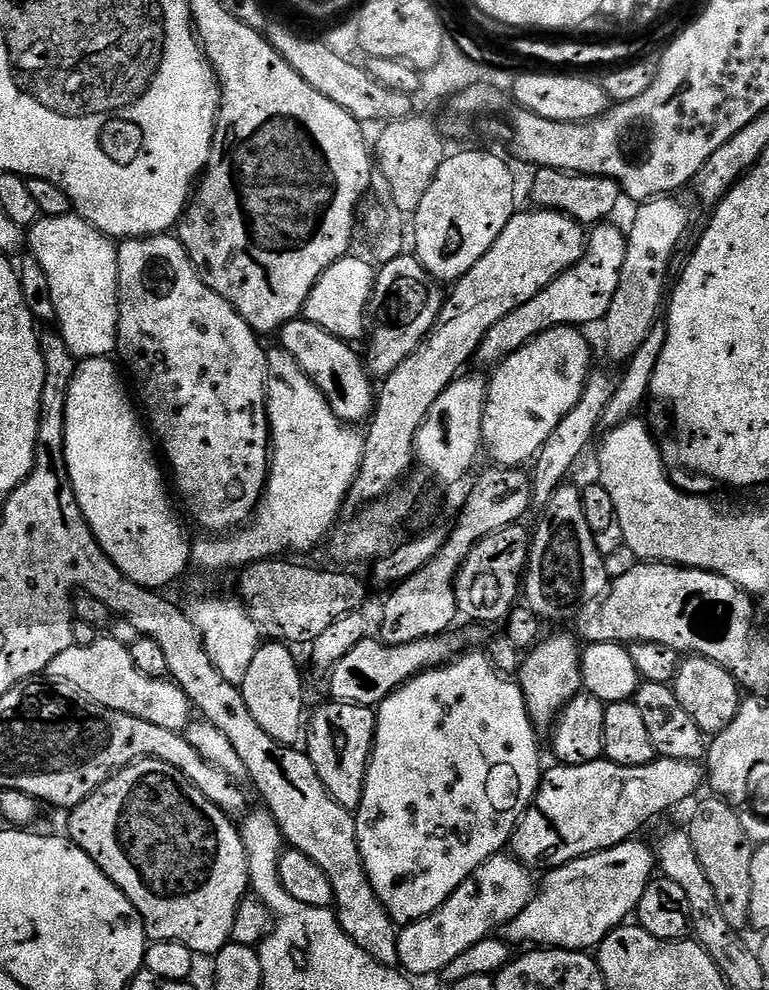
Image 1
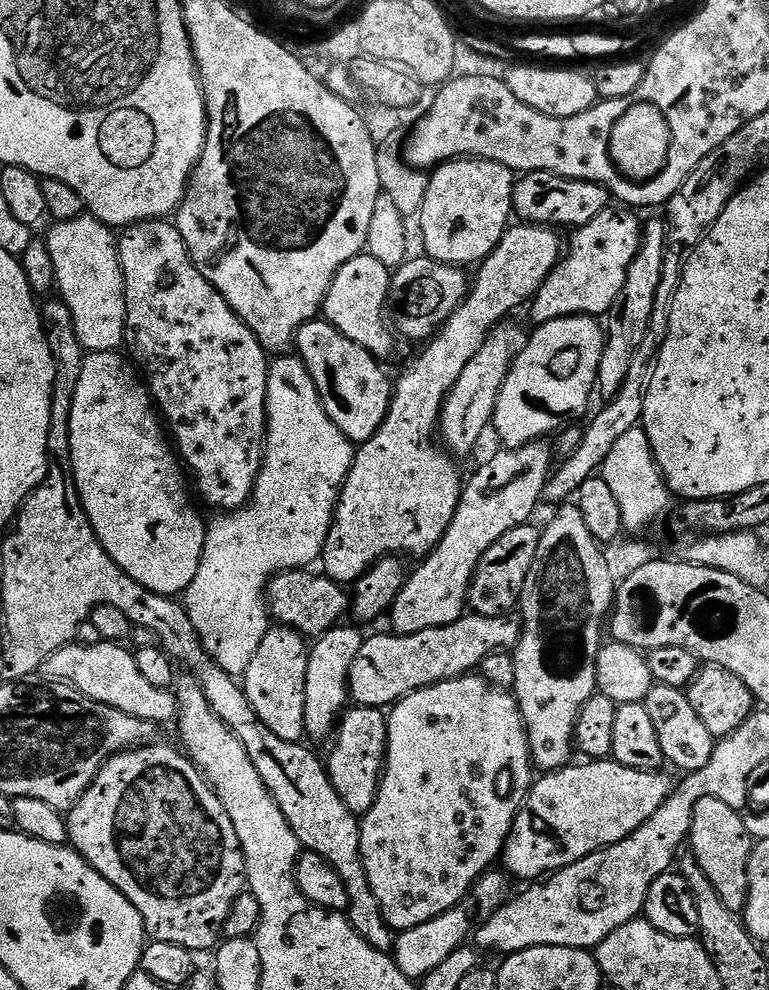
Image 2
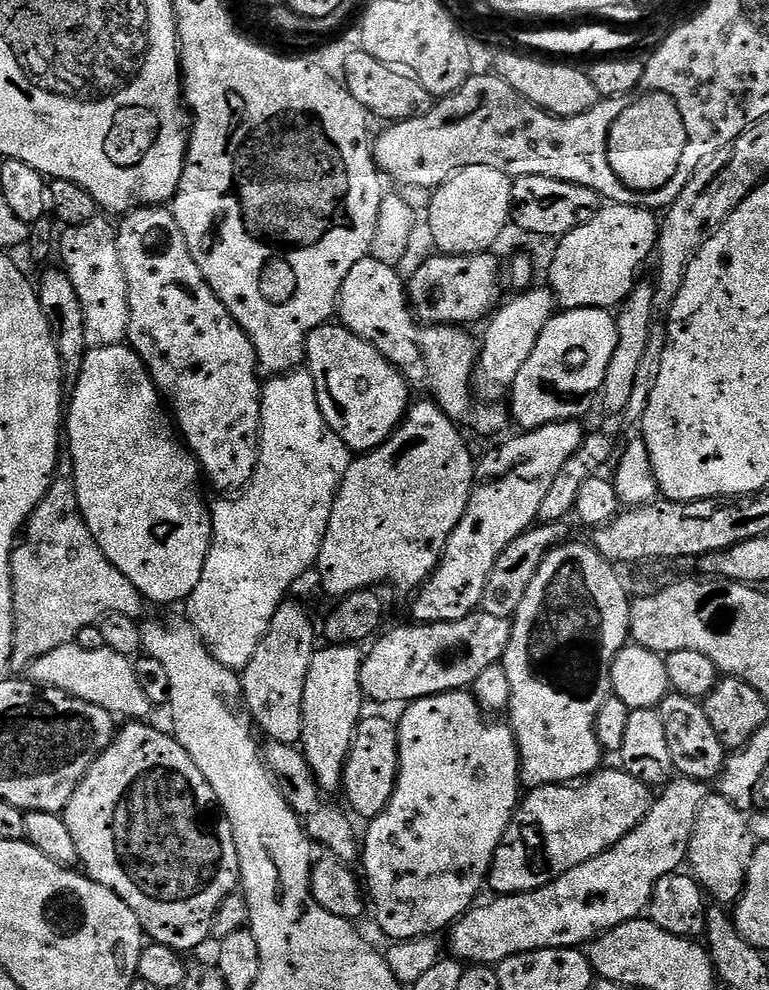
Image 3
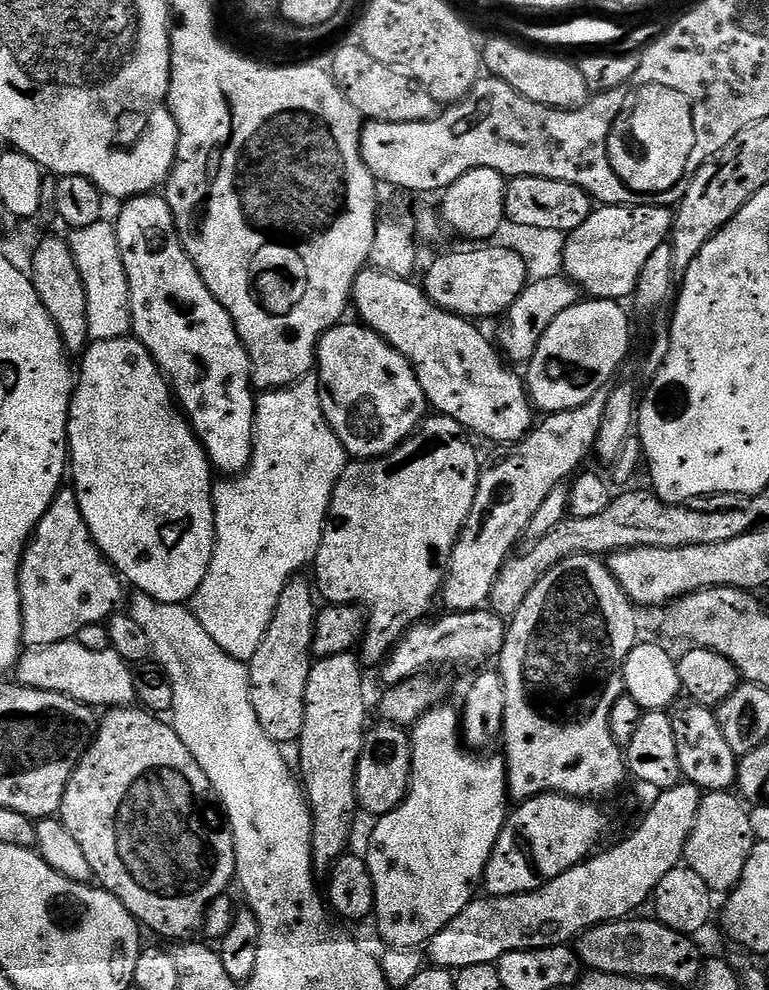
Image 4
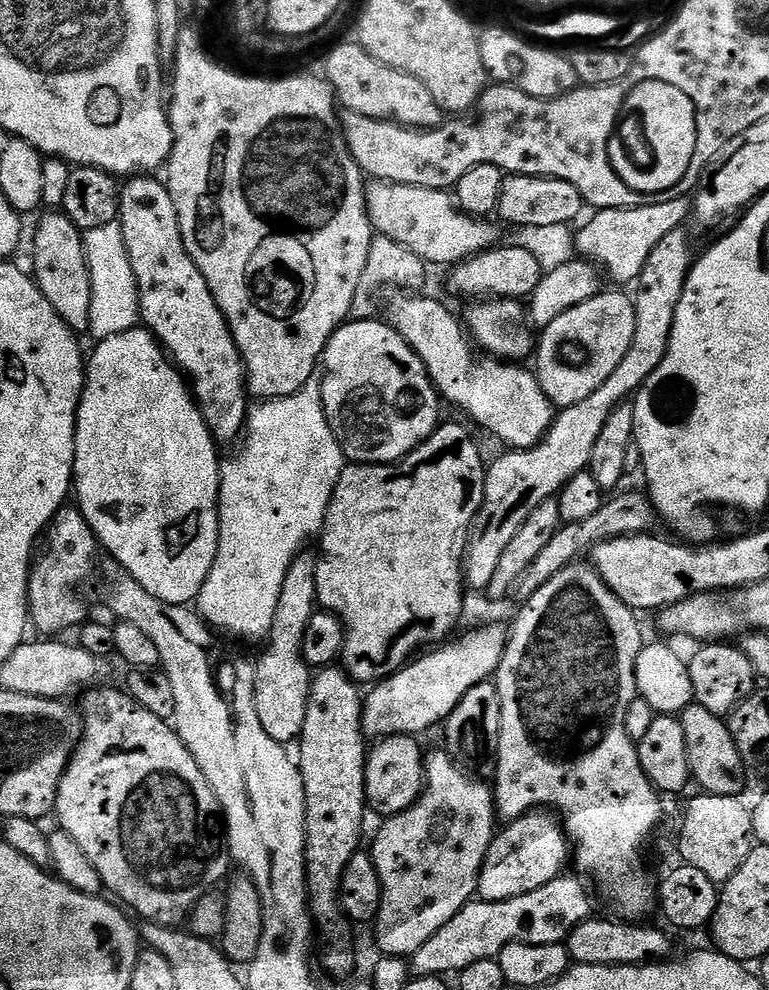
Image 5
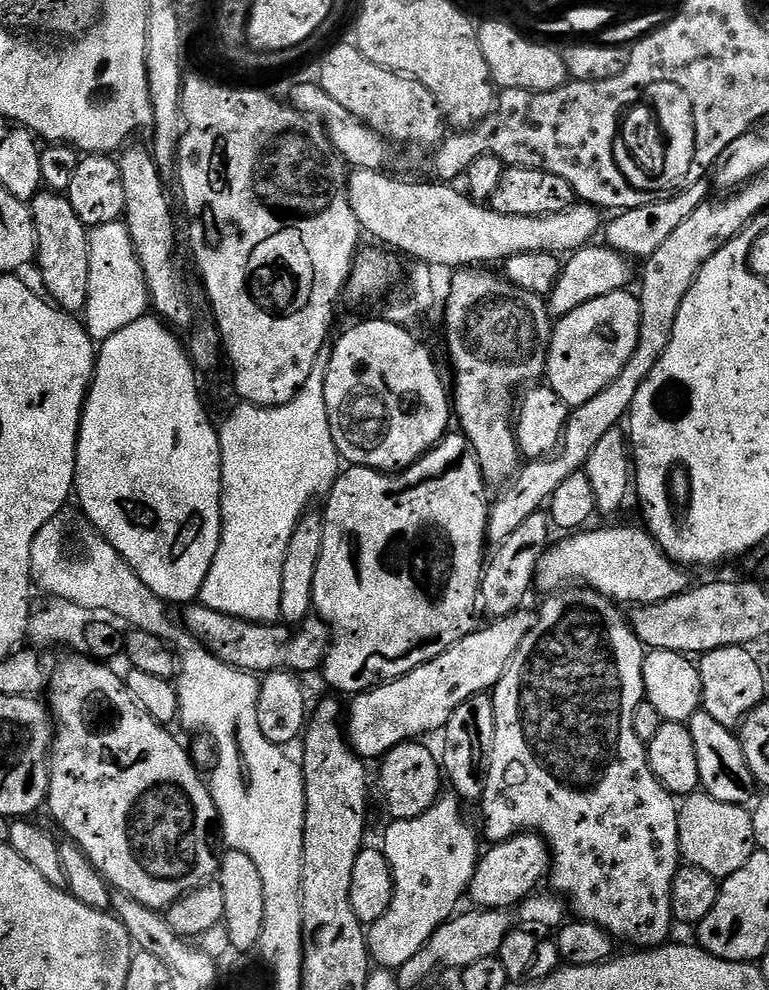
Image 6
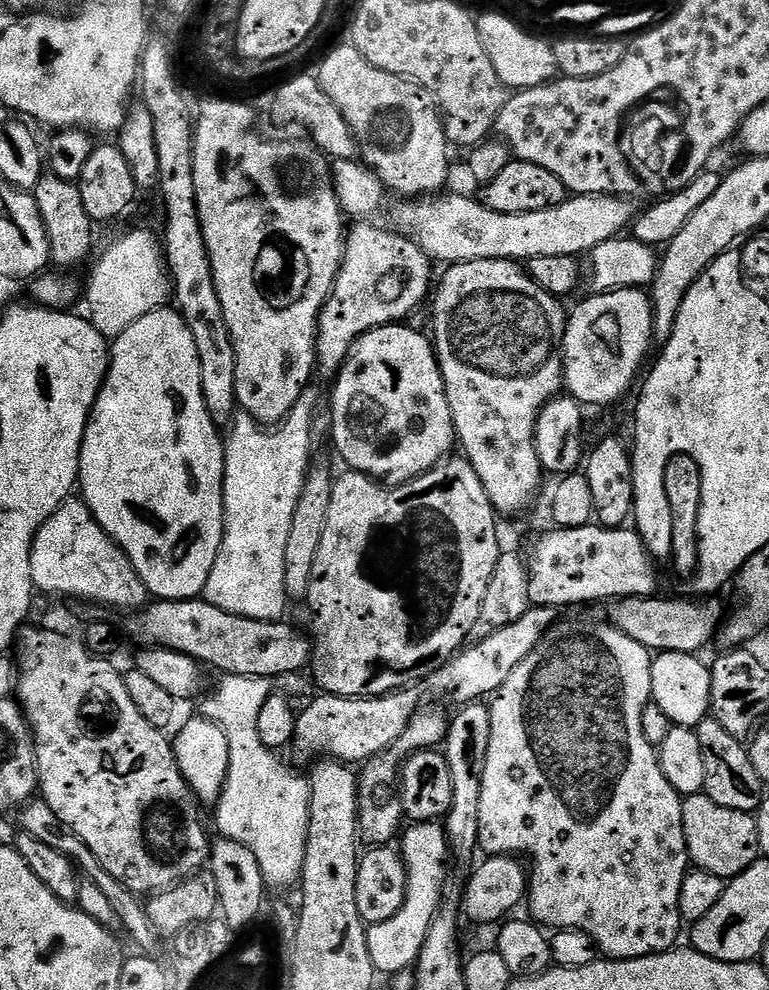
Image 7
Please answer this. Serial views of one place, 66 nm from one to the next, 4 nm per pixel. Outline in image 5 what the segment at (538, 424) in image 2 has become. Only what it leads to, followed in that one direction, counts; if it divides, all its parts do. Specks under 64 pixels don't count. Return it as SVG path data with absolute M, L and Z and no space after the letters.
M608 290L601 291L600 295L582 302L582 306L574 310L566 310L562 318L554 318L550 326L542 329L538 336L538 347L534 352L534 361L536 360L534 371L536 380L544 393L552 399L553 405L569 408L582 402L582 398L590 398L590 394L594 394L594 390L598 390L602 382L606 382L606 378L614 374L618 362L626 358L626 350L630 350L630 338L634 338L635 329L635 303L629 297L627 300L620 292L608 292Z

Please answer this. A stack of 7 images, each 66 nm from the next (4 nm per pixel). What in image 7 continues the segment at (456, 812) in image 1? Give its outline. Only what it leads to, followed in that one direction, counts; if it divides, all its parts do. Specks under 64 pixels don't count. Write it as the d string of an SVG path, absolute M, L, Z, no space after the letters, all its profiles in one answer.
M416 822L405 827L398 840L398 851L408 867L406 898L402 908L394 918L386 918L386 922L367 925L366 946L370 946L370 962L374 962L380 974L401 972L415 965L426 942L426 934L430 934L430 922L434 922L440 903L444 901L444 889L449 883L450 849L443 823Z

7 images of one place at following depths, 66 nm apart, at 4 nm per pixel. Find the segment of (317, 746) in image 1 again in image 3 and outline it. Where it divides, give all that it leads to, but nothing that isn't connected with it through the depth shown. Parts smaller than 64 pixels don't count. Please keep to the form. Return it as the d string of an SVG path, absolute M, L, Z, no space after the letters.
M365 715L356 728L344 767L342 793L364 822L374 819L390 802L400 773L400 733L397 725L380 716Z

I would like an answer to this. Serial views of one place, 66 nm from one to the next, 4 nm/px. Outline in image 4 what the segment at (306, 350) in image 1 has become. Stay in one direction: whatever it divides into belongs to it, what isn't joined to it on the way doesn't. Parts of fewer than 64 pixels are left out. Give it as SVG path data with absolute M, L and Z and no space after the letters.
M341 322L331 328L316 348L322 414L349 457L374 460L393 452L417 431L429 415L430 405L408 357L391 348L378 333L371 332L363 323L348 323Z

